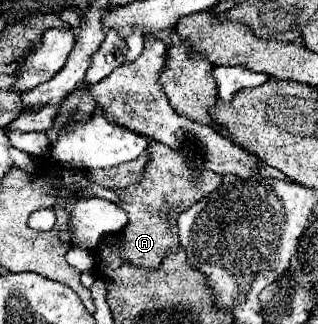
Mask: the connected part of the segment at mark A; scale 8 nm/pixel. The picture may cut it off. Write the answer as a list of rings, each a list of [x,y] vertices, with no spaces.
[[[149,140],[149,162],[145,164],[145,170],[141,174],[141,182],[135,182],[133,186],[125,186],[125,190],[113,190],[119,196],[117,206],[121,206],[129,222],[117,236],[103,236],[101,244],[117,244],[117,252],[125,262],[131,262],[135,266],[155,270],[159,268],[165,254],[169,254],[171,248],[179,246],[177,238],[177,218],[181,212],[185,212],[189,206],[199,202],[201,198],[209,196],[219,184],[221,174],[213,174],[211,170],[205,170],[205,158],[203,152],[193,144],[193,140],[185,142],[185,146],[173,150],[169,146],[161,146],[161,142]]]

